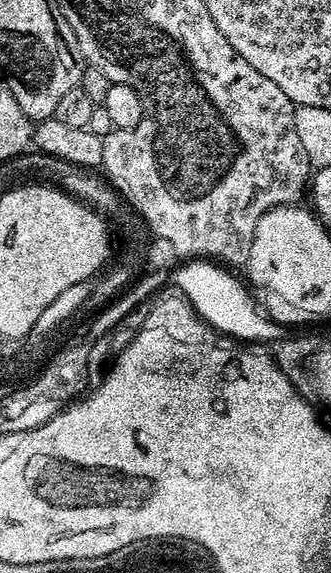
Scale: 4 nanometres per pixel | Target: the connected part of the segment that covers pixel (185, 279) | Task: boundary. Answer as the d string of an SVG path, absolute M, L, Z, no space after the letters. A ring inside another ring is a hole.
M186 260L173 271L172 282L192 303L194 311L219 334L251 344L274 342L280 334L277 324L254 303L253 296L229 272L210 260Z

